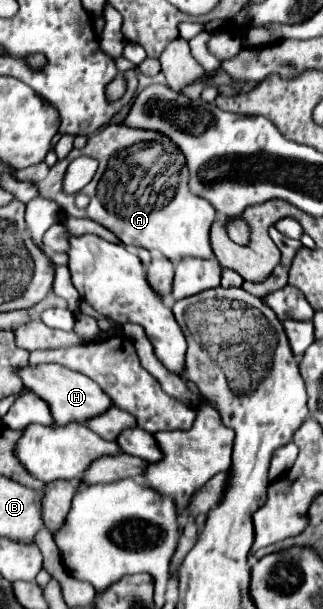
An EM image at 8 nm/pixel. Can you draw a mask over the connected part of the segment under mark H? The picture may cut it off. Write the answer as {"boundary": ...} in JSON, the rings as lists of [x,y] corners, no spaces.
{"boundary":[[[26,364],[24,368],[20,368],[18,376],[22,378],[24,386],[32,394],[42,396],[42,400],[48,402],[54,424],[58,424],[58,426],[68,424],[68,422],[84,422],[88,418],[102,414],[104,410],[108,410],[112,406],[110,398],[100,390],[100,386],[94,380],[90,380],[88,376],[84,376],[80,372],[58,366],[58,364]]]}

